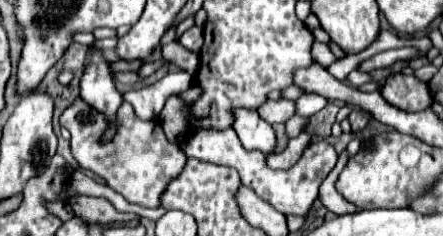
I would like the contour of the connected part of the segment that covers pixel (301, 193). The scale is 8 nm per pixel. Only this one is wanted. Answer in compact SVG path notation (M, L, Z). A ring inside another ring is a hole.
M199 128L199 132L191 132L187 136L183 150L187 158L197 158L203 162L235 168L239 172L241 184L253 188L257 196L267 200L281 214L297 214L297 216L307 216L313 202L317 200L319 184L327 178L327 174L337 164L335 148L325 140L313 140L303 150L303 156L299 158L295 166L291 166L289 170L271 170L265 164L265 154L259 150L245 150L233 128L227 128L221 132L211 132L211 128Z

